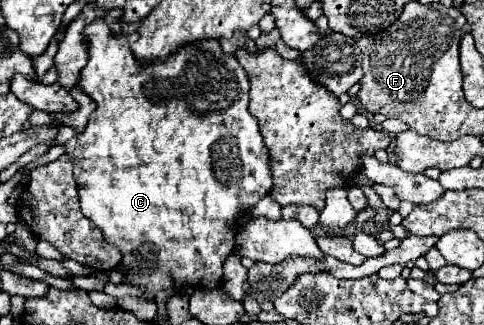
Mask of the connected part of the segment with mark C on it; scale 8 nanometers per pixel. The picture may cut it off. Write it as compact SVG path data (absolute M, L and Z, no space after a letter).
M96 18L88 26L84 26L82 36L88 42L88 64L80 72L78 88L88 94L96 102L96 110L90 116L86 132L70 138L64 148L66 154L72 156L74 178L78 184L82 214L90 218L102 232L106 242L118 246L122 250L122 266L130 268L126 282L146 288L154 298L158 290L180 290L182 284L204 284L208 288L218 288L222 284L222 264L226 256L234 250L234 240L238 232L238 214L242 208L252 208L258 200L262 200L272 188L272 174L268 168L268 148L264 148L262 134L258 130L258 120L248 112L250 102L250 80L244 68L238 64L236 56L228 56L220 48L220 40L196 40L196 44L184 44L168 56L168 60L136 60L128 42L139 39L139 34L118 34L114 36L106 26L104 18Z

